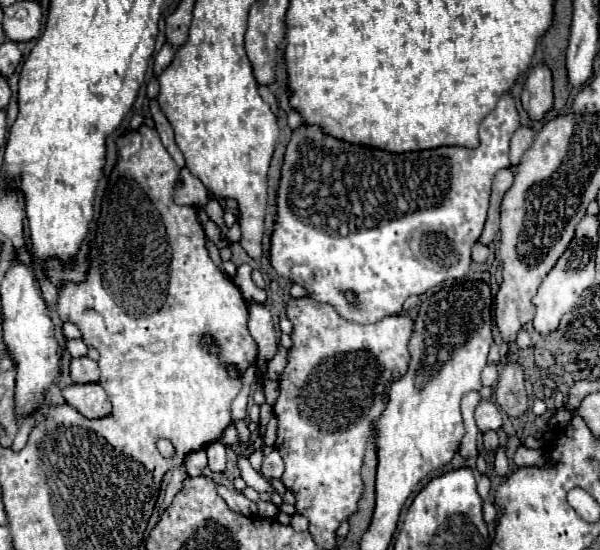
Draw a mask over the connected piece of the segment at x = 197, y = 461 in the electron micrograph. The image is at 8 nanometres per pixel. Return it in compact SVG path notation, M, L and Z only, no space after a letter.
M203 448L197 450L197 452L191 452L185 460L185 468L187 468L189 476L201 476L205 466L207 466L207 454L205 454Z

